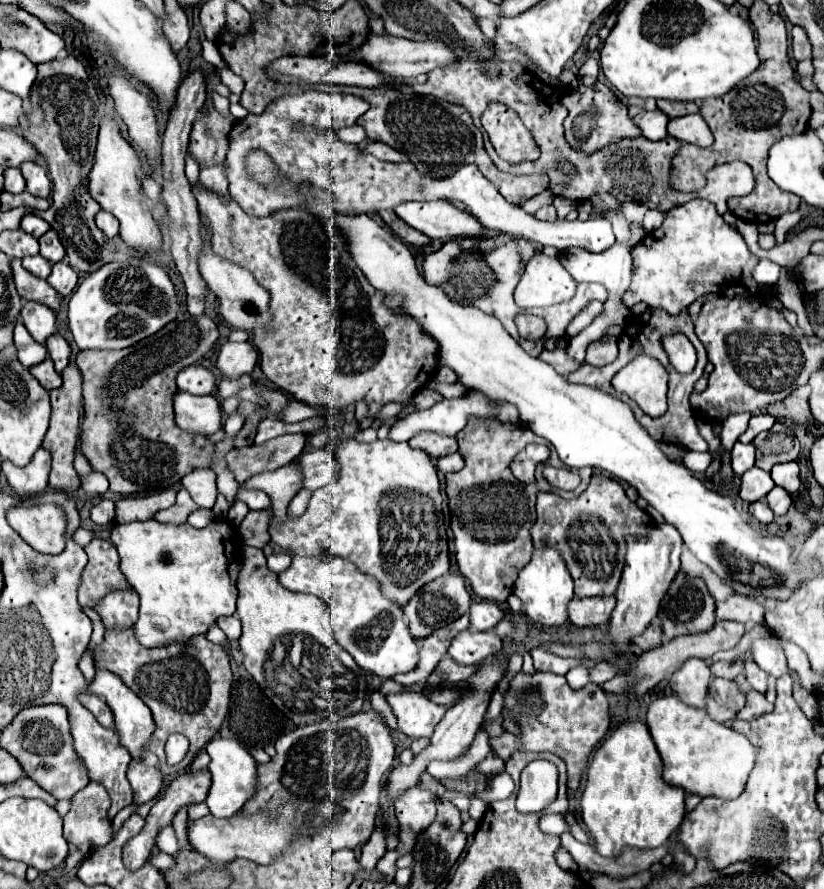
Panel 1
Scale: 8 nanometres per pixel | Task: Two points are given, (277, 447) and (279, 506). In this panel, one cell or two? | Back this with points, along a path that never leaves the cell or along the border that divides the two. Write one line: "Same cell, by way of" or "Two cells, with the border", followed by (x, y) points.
Two cells, with the border (241, 485), (258, 474), (283, 468), (297, 460)

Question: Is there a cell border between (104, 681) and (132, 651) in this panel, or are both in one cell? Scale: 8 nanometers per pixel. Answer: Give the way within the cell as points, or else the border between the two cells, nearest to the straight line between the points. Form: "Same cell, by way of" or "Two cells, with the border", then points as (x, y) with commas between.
Two cells, with the border (96, 668), (109, 670), (110, 672), (116, 674), (116, 676), (119, 676), (126, 683), (126, 686), (130, 688), (132, 692), (135, 692), (142, 699)

